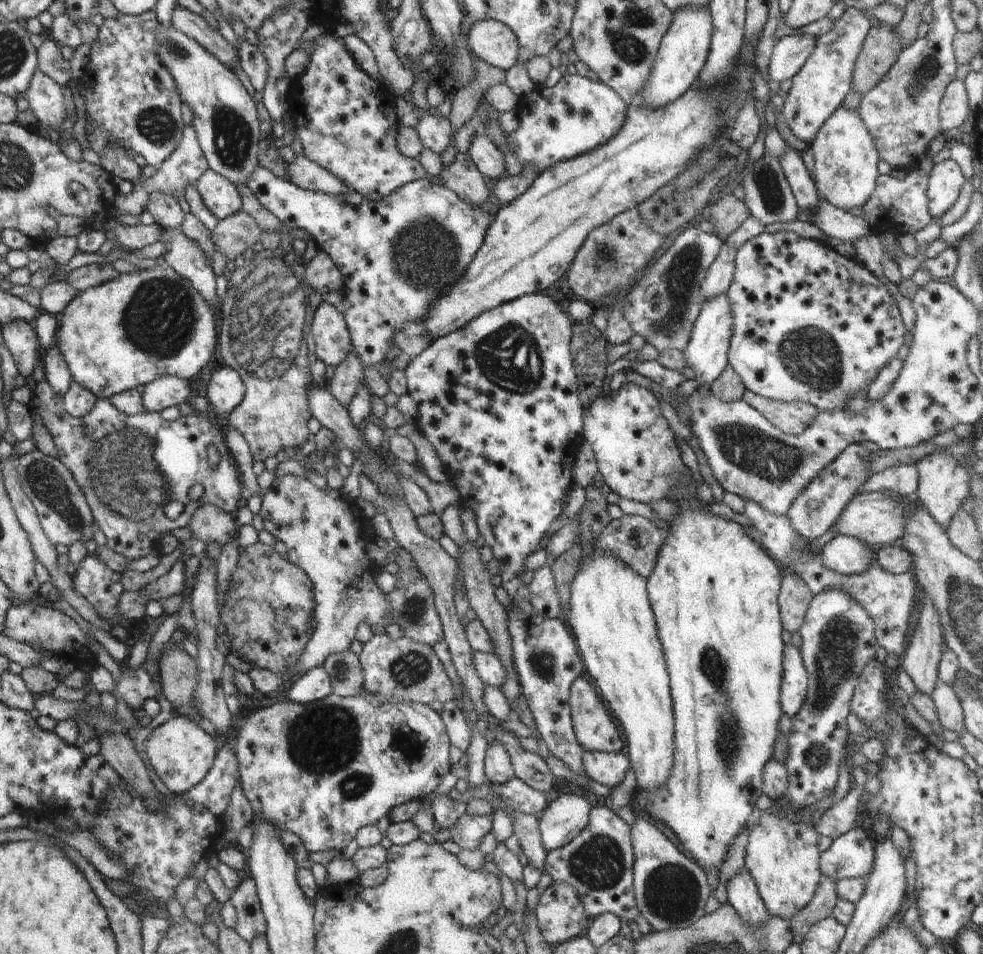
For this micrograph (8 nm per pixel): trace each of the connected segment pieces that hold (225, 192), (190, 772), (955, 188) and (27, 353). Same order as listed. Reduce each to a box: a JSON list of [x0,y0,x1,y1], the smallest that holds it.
[[195,168,242,221],[146,714,218,795],[927,158,965,220],[1,319,41,378]]

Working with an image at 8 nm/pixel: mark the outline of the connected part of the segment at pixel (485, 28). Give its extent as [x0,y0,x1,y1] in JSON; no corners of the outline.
[467,20,519,71]

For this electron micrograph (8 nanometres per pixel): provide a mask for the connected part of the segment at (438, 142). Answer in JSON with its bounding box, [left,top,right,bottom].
[415,114,453,155]

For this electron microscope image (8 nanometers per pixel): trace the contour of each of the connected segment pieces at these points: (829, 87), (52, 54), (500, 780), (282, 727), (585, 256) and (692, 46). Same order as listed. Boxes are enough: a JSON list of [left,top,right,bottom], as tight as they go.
[[779,7,871,148],[37,40,70,85],[484,740,515,784],[233,692,451,853],[566,208,663,347],[632,7,713,108]]

